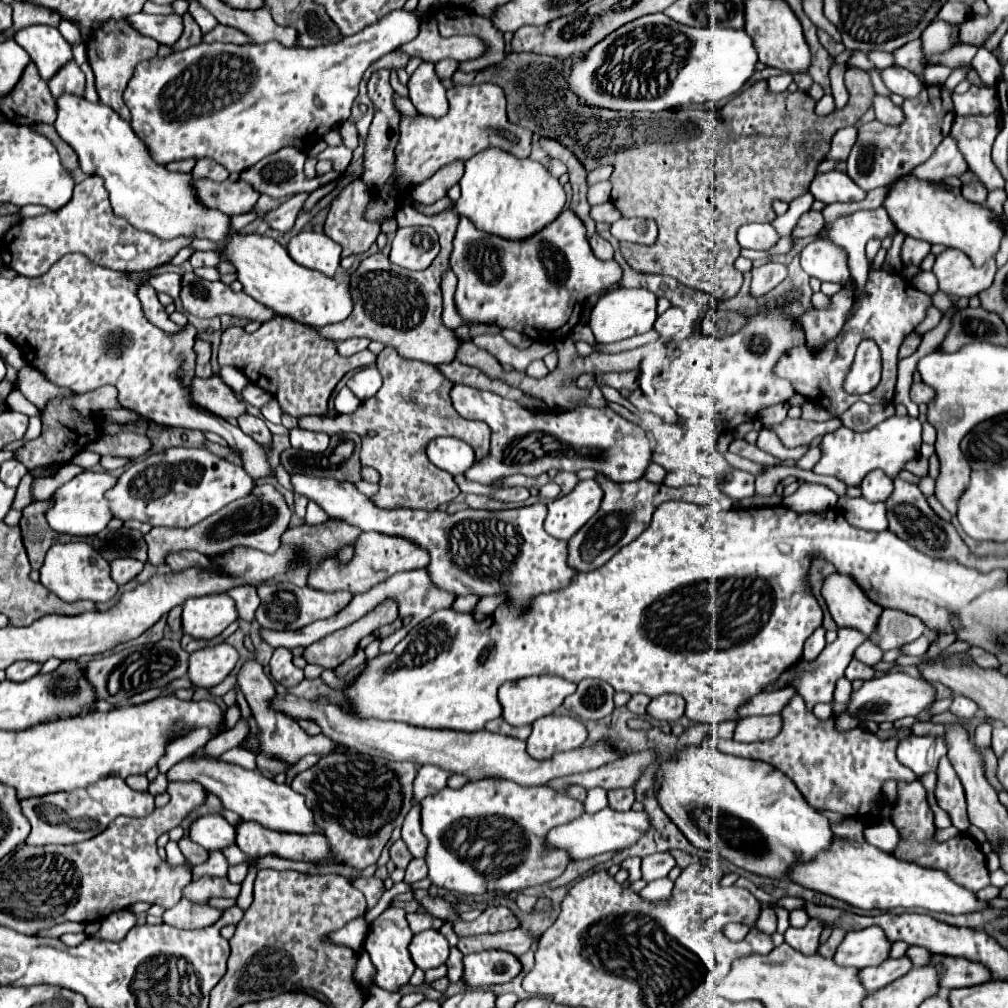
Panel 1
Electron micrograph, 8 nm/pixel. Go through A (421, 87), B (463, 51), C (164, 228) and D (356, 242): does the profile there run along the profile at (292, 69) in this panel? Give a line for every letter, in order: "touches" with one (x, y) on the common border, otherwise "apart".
A: apart
B: touches (414, 38)
C: touches (145, 145)
D: apart

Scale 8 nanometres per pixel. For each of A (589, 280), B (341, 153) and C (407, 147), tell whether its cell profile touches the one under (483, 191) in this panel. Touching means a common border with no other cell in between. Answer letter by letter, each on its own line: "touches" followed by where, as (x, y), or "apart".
A: touches (511, 239)
B: apart
C: touches (501, 150)

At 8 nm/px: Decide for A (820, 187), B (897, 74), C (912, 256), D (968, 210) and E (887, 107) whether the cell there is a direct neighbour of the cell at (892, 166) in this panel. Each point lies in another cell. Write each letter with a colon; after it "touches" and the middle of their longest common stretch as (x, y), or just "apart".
A: touches (855, 183)
B: touches (917, 95)
C: apart
D: touches (899, 177)
E: touches (890, 124)

